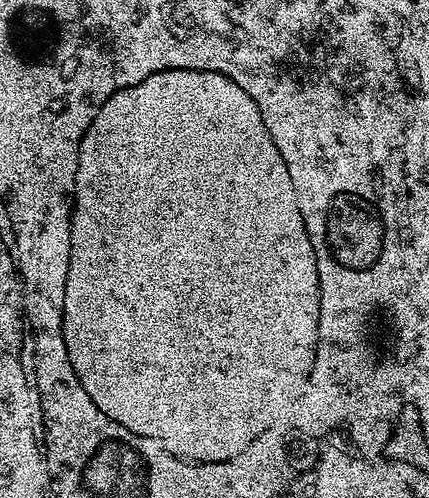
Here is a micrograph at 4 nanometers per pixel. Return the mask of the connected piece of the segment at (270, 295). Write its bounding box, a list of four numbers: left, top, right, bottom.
[65,69,321,461]

